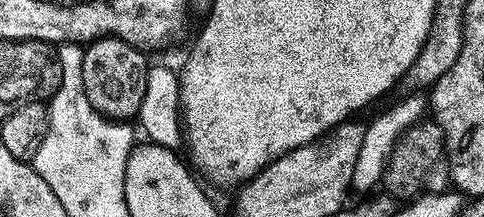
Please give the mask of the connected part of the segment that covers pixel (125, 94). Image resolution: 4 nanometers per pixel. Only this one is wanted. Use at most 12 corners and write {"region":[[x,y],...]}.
{"region":[[119,36],[82,53],[84,90],[98,112],[137,117],[146,56]]}

